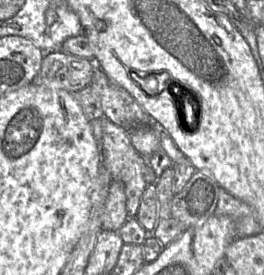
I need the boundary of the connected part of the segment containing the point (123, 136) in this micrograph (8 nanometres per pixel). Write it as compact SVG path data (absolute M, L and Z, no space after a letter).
M103 116L101 157L112 180L121 181L126 195L126 209L129 218L136 218L141 197L148 186L146 169L149 164L133 148L129 131L112 123Z

